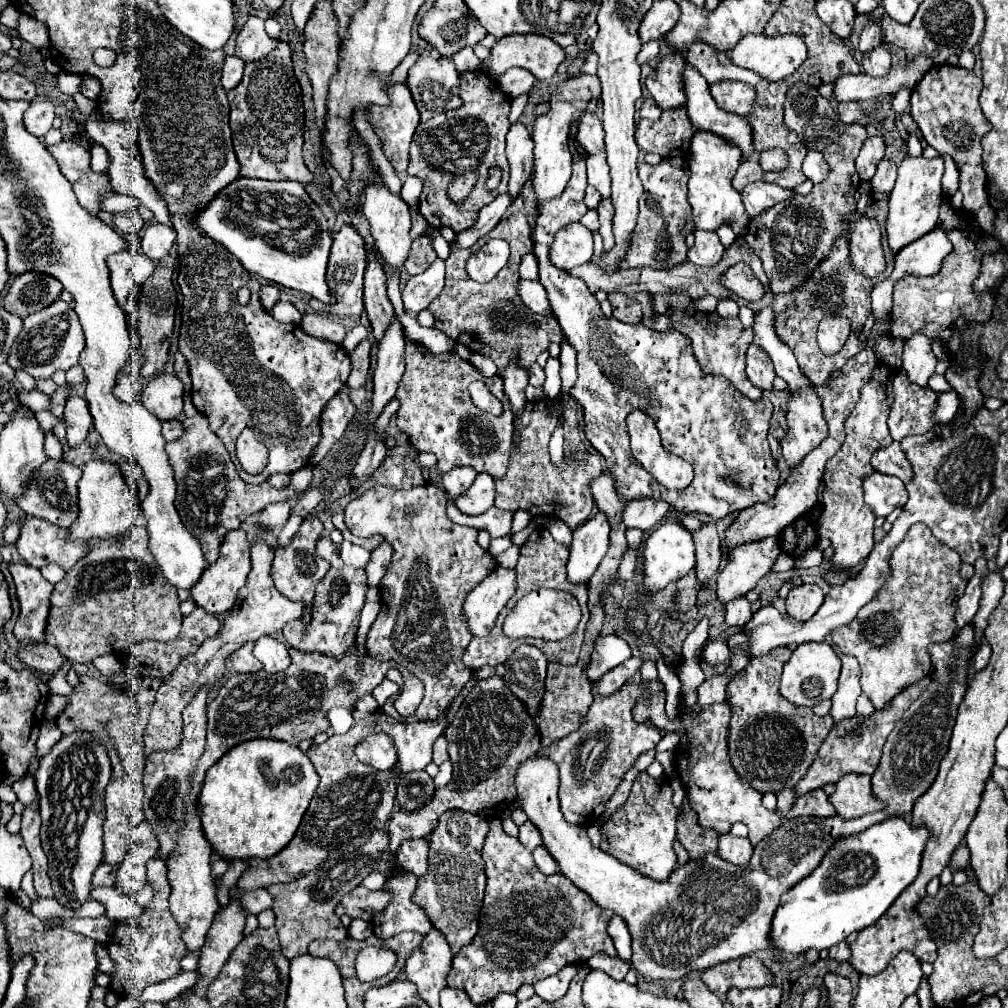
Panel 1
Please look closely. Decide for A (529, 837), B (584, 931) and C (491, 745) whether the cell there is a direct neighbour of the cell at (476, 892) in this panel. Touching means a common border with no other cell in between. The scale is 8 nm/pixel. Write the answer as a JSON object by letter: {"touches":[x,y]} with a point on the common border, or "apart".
{"A":"apart","B":{"touches":[484,888]},"C":{"touches":[456,809]}}

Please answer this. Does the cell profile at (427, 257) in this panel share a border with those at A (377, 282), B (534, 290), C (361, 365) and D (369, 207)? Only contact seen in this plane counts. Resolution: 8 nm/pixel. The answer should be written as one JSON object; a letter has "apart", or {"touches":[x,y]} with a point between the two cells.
{"A":"apart","B":"apart","C":"apart","D":{"touches":[407,253]}}

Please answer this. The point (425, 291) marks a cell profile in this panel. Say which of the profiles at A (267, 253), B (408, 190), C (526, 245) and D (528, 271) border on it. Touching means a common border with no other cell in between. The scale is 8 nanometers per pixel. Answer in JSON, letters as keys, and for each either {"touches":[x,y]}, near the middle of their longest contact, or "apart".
{"A":"apart","B":"apart","C":{"touches":[442,286]},"D":"apart"}

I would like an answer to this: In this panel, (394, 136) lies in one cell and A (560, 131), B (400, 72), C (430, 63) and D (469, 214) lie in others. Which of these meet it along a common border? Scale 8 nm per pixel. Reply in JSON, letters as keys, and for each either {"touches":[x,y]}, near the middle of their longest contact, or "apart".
{"A":"apart","B":{"touches":[397,83]},"C":{"touches":[413,100]},"D":{"touches":[410,144]}}

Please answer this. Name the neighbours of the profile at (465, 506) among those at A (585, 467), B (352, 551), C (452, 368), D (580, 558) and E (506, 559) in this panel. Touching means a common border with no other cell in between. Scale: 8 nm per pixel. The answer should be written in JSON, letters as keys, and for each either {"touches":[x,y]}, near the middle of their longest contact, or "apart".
{"A":{"touches":[495,491]},"B":"apart","C":{"touches":[487,473]},"D":"apart","E":"apart"}

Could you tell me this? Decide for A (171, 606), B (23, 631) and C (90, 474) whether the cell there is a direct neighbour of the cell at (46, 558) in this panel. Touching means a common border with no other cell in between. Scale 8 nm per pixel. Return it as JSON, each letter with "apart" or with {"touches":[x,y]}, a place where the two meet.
{"A":{"touches":[80,558]},"B":{"touches":[33,565]},"C":{"touches":[73,541]}}

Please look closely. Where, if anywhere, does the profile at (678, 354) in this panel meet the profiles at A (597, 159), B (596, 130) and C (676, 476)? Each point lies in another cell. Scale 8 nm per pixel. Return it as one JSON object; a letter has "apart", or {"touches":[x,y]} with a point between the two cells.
{"A":{"touches":[585,169]},"B":{"touches":[581,145]},"C":{"touches":[662,447]}}

